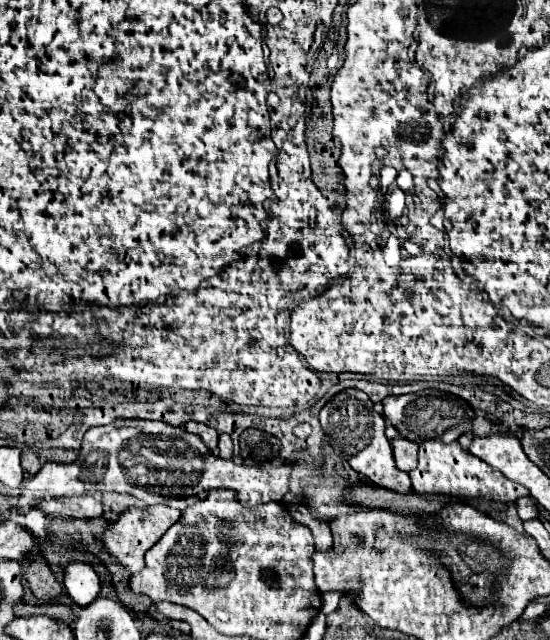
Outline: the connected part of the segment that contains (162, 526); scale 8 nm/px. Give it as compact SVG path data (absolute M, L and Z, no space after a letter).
M152 505L152 507L146 507L146 509L136 509L136 507L130 507L126 509L120 519L116 523L110 523L104 531L104 547L126 567L130 569L132 573L138 573L142 571L142 567L146 565L144 563L144 553L154 545L158 543L158 539L180 519L182 511L178 509L172 509L172 507L166 507L166 505Z

